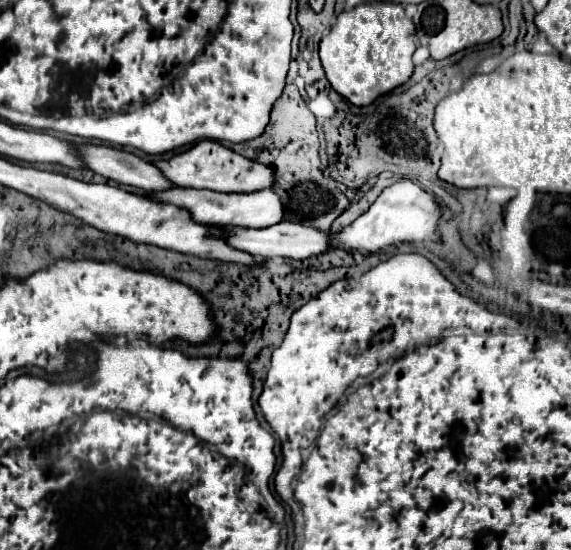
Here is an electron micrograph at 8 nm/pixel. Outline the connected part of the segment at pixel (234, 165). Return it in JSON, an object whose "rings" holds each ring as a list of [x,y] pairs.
{"rings":[[[198,141],[190,149],[170,157],[170,159],[160,159],[152,163],[154,167],[160,169],[160,173],[170,181],[180,187],[196,187],[196,189],[210,189],[210,191],[258,191],[270,187],[274,181],[274,173],[268,167],[262,167],[262,163],[250,161],[228,147],[220,145],[218,141]]]}

